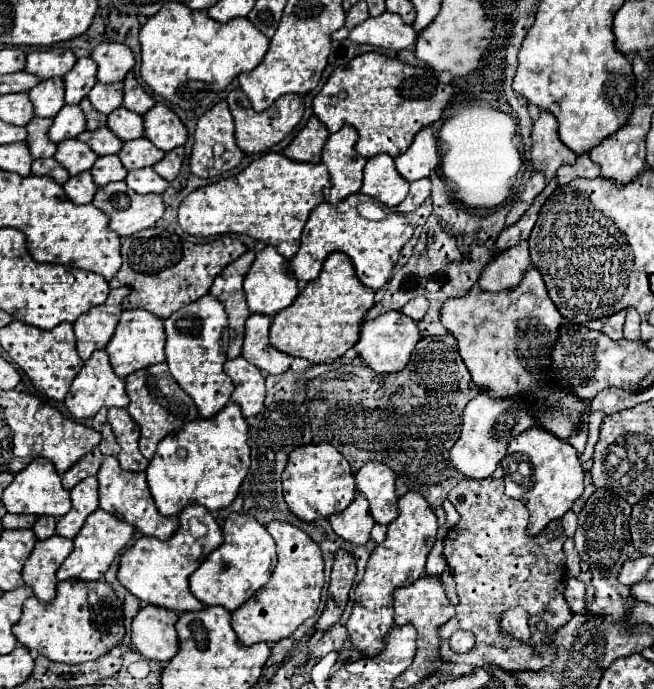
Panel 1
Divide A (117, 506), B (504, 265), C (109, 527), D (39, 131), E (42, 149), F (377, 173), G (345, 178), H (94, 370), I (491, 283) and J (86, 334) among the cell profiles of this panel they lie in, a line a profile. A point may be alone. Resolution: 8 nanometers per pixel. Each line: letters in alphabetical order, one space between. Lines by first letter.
A
B I
C
D E
F
G
H
J

